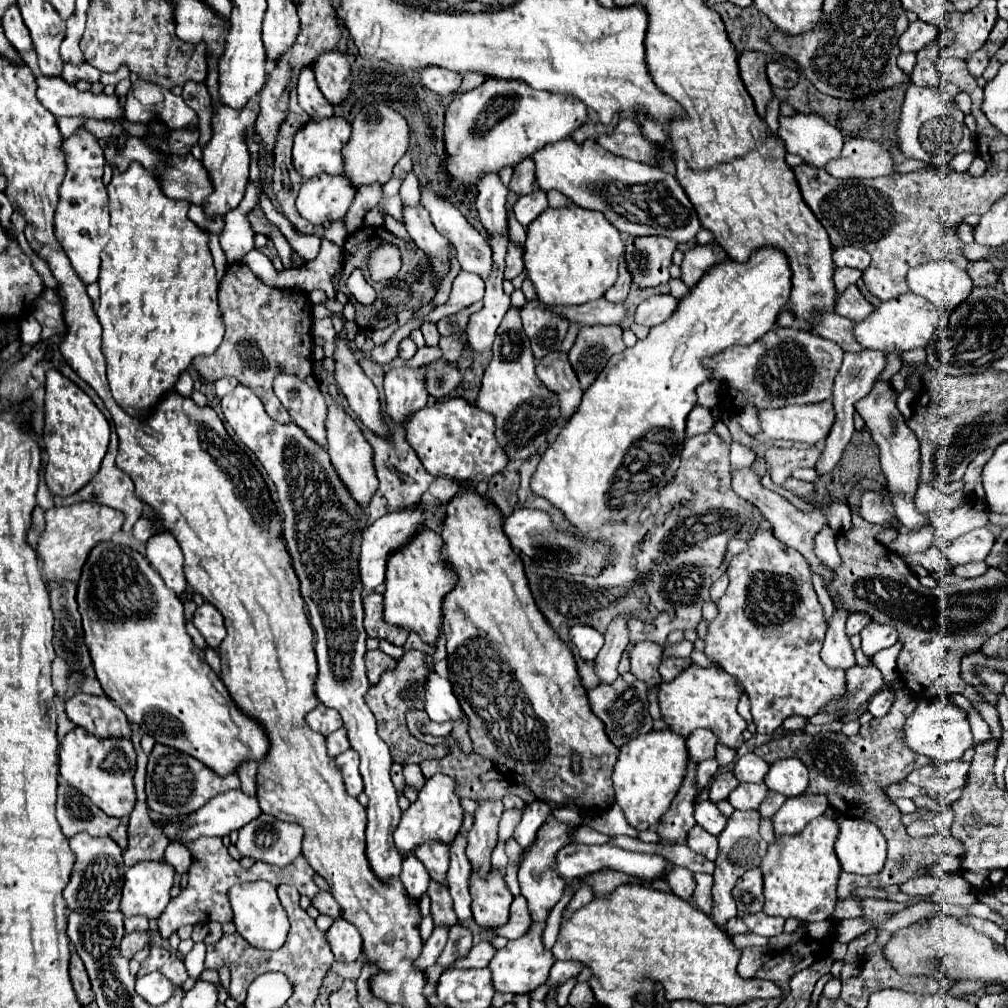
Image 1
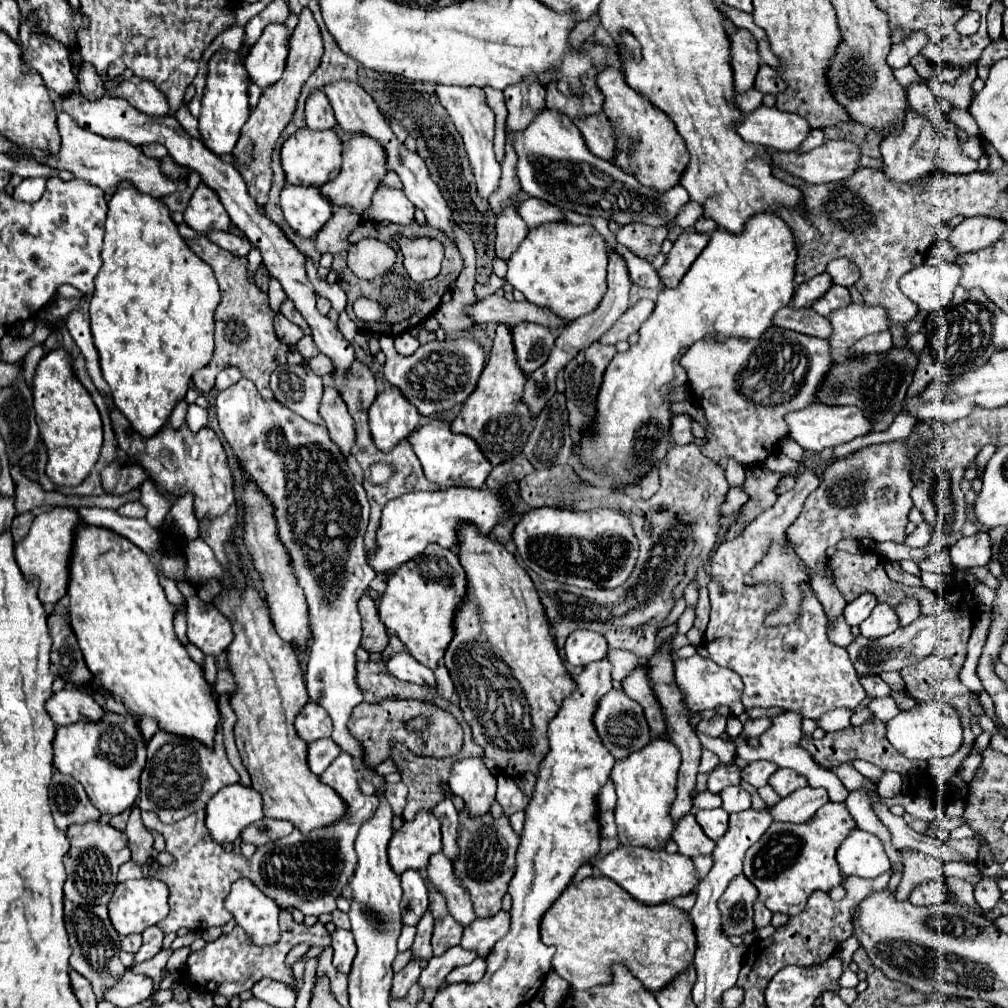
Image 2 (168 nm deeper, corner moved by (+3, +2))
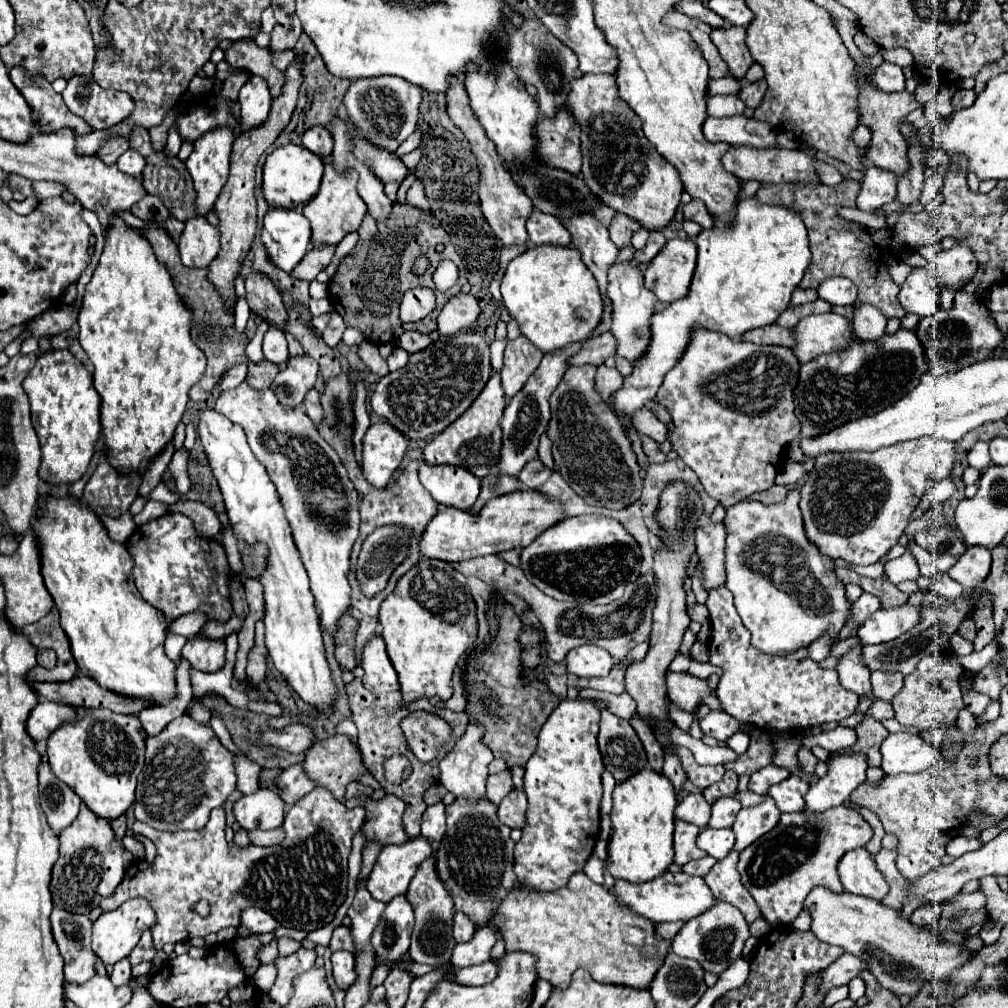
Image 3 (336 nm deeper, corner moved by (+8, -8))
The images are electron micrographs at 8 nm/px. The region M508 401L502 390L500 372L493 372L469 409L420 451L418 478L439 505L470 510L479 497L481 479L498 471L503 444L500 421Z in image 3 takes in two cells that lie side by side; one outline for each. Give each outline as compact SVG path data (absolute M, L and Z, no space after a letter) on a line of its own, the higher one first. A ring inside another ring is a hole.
M493 372L469 409L461 414L457 421L447 426L443 432L436 434L420 451L420 458L433 466L461 466L477 479L485 479L490 473L496 473L503 444L500 421L503 419L508 401L505 391L502 390L500 372Z
M419 458L418 478L439 505L470 510L480 494L481 479L461 466L433 466Z

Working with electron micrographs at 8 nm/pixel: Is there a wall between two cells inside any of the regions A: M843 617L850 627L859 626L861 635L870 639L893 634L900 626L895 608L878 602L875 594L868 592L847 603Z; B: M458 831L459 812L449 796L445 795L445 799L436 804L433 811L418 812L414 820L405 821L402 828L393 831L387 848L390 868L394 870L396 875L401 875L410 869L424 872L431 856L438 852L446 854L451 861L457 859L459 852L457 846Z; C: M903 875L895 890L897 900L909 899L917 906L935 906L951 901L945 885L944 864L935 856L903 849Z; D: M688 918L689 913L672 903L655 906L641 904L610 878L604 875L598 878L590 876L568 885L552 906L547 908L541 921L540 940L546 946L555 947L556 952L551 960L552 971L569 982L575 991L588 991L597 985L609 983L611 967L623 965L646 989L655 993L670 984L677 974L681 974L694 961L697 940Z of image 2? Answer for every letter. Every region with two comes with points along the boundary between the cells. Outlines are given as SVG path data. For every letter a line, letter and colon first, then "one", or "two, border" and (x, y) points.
A: two, border (878, 602), (869, 614), (859, 626)
B: two, border (432, 811), (431, 813), (439, 822), (441, 851)
C: two, border (943, 880), (936, 879), (920, 883), (909, 894), (909, 898)
D: one

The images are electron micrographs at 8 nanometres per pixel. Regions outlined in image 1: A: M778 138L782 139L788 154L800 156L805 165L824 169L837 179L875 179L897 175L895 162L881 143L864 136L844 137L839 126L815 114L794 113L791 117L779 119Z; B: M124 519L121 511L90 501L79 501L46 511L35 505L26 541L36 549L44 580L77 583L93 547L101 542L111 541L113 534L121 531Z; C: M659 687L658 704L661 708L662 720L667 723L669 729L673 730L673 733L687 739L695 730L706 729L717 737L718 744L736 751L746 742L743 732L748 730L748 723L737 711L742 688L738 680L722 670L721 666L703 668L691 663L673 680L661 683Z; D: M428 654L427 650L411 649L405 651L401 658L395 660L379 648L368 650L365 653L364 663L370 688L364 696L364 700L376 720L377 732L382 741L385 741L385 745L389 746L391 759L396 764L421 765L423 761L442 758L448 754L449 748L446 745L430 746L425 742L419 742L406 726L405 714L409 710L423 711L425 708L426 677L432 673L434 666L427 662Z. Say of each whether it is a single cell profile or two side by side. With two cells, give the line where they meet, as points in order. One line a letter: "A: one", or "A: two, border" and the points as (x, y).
A: two, border (845, 138), (840, 153), (829, 161), (824, 168)
B: two, border (44, 511), (44, 530), (40, 534), (35, 548)
C: one
D: two, border (396, 660), (392, 668), (387, 669), (370, 685)

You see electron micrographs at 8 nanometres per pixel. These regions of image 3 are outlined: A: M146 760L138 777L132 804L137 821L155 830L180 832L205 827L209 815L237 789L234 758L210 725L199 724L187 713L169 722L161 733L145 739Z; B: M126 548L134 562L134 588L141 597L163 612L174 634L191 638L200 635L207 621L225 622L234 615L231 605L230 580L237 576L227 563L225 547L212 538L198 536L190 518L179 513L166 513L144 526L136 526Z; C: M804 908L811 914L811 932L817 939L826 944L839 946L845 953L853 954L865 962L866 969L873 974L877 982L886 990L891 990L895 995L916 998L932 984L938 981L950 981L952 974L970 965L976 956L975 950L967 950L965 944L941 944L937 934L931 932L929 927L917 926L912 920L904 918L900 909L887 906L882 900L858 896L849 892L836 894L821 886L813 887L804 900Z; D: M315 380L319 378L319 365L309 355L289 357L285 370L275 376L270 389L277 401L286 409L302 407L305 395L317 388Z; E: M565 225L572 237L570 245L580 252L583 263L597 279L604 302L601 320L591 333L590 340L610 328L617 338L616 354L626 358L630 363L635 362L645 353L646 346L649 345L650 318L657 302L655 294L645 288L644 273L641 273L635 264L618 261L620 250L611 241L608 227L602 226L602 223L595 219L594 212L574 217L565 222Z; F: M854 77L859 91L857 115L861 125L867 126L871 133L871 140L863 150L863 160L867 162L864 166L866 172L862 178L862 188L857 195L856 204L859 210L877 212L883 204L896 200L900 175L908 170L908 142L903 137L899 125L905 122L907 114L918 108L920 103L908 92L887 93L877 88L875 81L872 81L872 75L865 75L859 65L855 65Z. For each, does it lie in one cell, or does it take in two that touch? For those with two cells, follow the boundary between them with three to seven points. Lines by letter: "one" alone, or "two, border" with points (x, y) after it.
A: one
B: two, border (209, 619), (198, 610), (189, 611), (182, 613), (169, 624)
C: one
D: one
E: two, border (618, 261), (607, 272), (609, 278), (607, 296), (611, 302), (611, 325), (608, 327)
F: two, border (867, 164), (889, 169), (899, 176)

